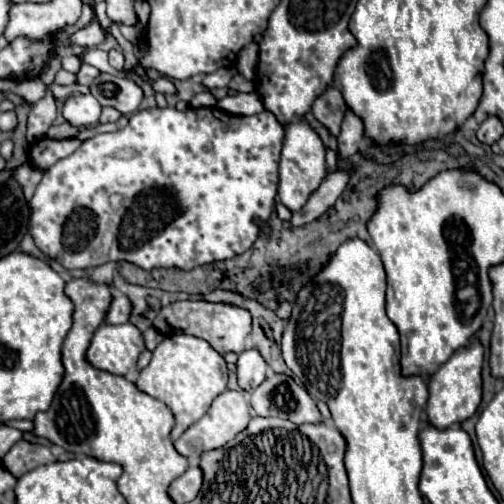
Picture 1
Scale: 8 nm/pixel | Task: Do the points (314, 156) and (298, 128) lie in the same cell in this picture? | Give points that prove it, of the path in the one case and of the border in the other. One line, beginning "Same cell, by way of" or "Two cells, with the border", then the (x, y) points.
Same cell, by way of (310, 140)

